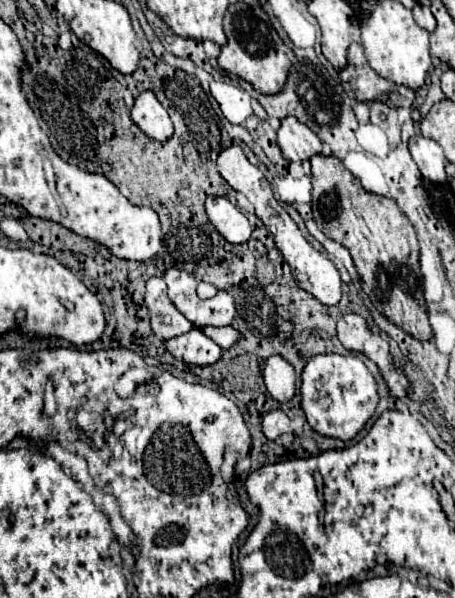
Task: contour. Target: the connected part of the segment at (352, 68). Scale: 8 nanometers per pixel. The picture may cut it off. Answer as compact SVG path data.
M351 44L349 46L349 56L347 56L347 66L339 72L339 78L343 82L349 82L355 98L359 102L373 102L381 100L393 108L411 108L415 100L415 92L409 90L407 86L397 86L395 82L389 82L381 78L367 62L363 54L361 44Z

